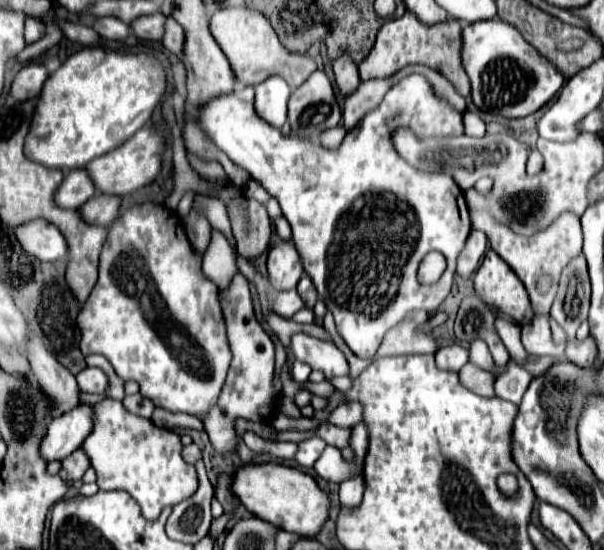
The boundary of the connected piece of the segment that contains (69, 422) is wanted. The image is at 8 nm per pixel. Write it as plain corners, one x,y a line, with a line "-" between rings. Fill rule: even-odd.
79,405
55,417
47,427
47,437
43,437
43,457
47,457
47,461
63,461
79,449
93,429
93,419
93,405

